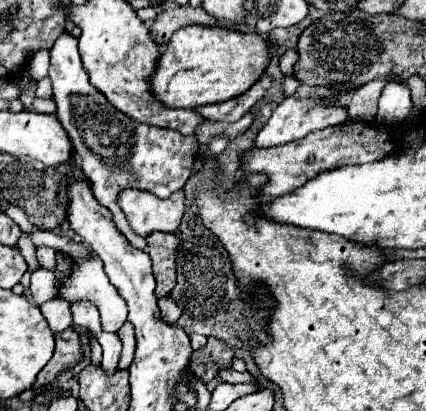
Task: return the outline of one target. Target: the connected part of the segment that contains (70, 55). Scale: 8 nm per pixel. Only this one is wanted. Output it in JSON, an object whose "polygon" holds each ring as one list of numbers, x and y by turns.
{"polygon":[[63,33,51,49,49,77,53,83,53,101,57,103,57,119,69,133,75,153,81,157,81,169,91,183,91,191,101,205,113,213,113,222,136,249,146,246,145,238,136,234,117,205,123,189,143,189,161,199,183,189,193,173,197,153,195,135,181,135,179,131,133,121,119,113,91,83,81,65,77,39]]}

